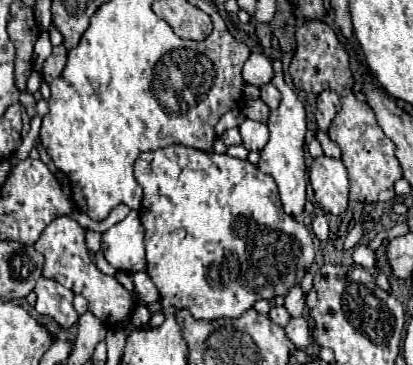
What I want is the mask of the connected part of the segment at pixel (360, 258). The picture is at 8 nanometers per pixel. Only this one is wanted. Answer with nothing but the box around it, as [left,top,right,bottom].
[354,244,376,268]

